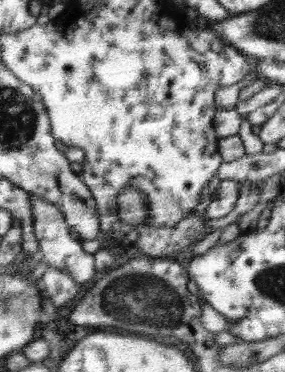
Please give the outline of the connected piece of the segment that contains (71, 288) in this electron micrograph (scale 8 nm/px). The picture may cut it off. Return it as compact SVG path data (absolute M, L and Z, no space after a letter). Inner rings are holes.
M49 268L40 280L45 284L45 290L51 304L57 308L71 306L73 299L82 293L70 275L61 270Z

